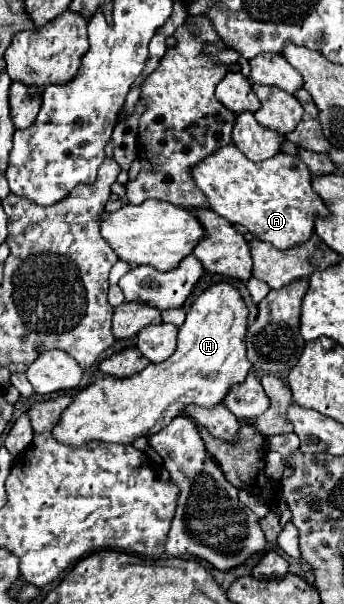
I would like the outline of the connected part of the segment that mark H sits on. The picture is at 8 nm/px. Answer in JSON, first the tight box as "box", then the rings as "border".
{"box":[53,281,251,445],"border":[[[221,281],[211,285],[191,305],[177,335],[177,349],[167,361],[153,363],[127,379],[97,379],[79,391],[63,411],[61,423],[53,429],[55,439],[65,445],[85,445],[95,439],[105,443],[133,443],[137,437],[165,429],[175,417],[185,413],[187,405],[211,409],[223,403],[229,389],[243,383],[251,369],[245,355],[247,315],[247,305],[231,283]]]}

